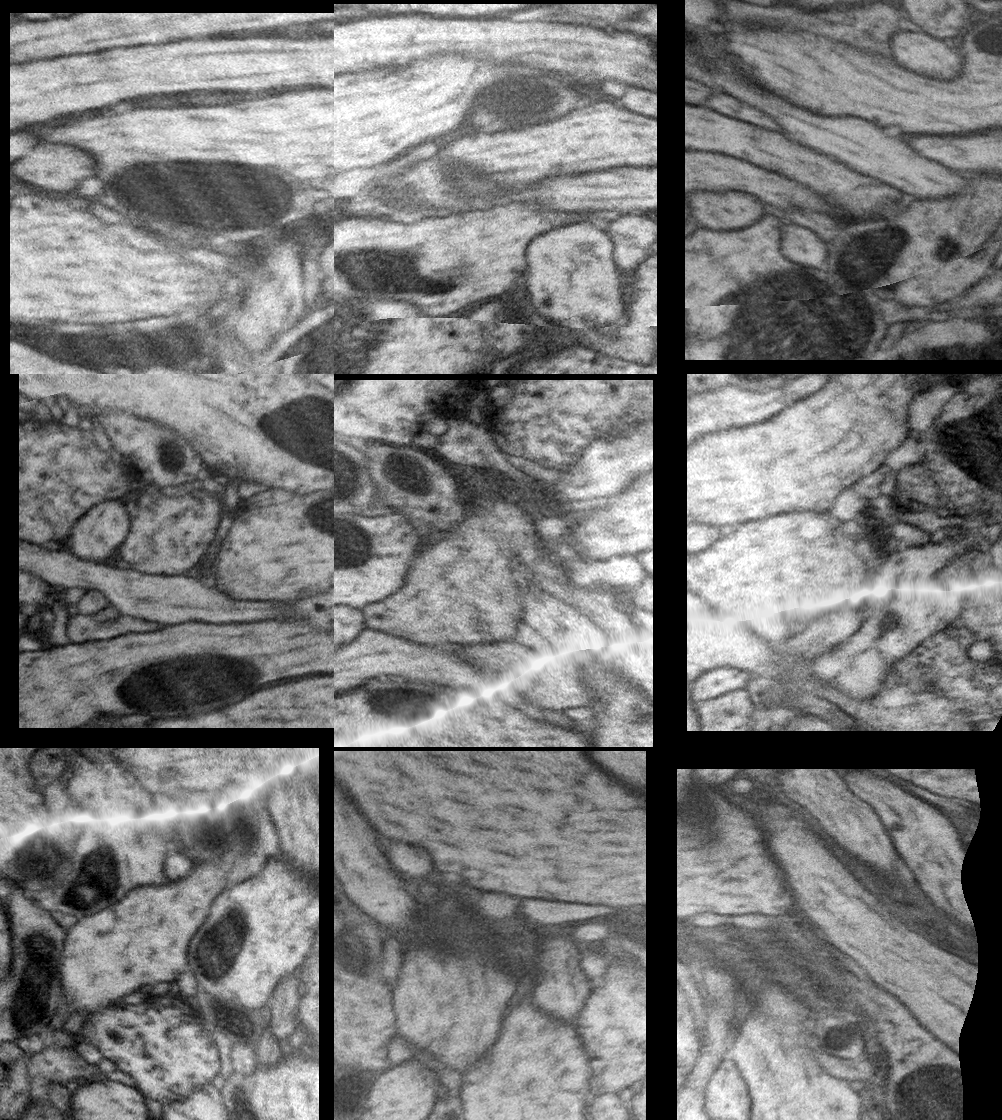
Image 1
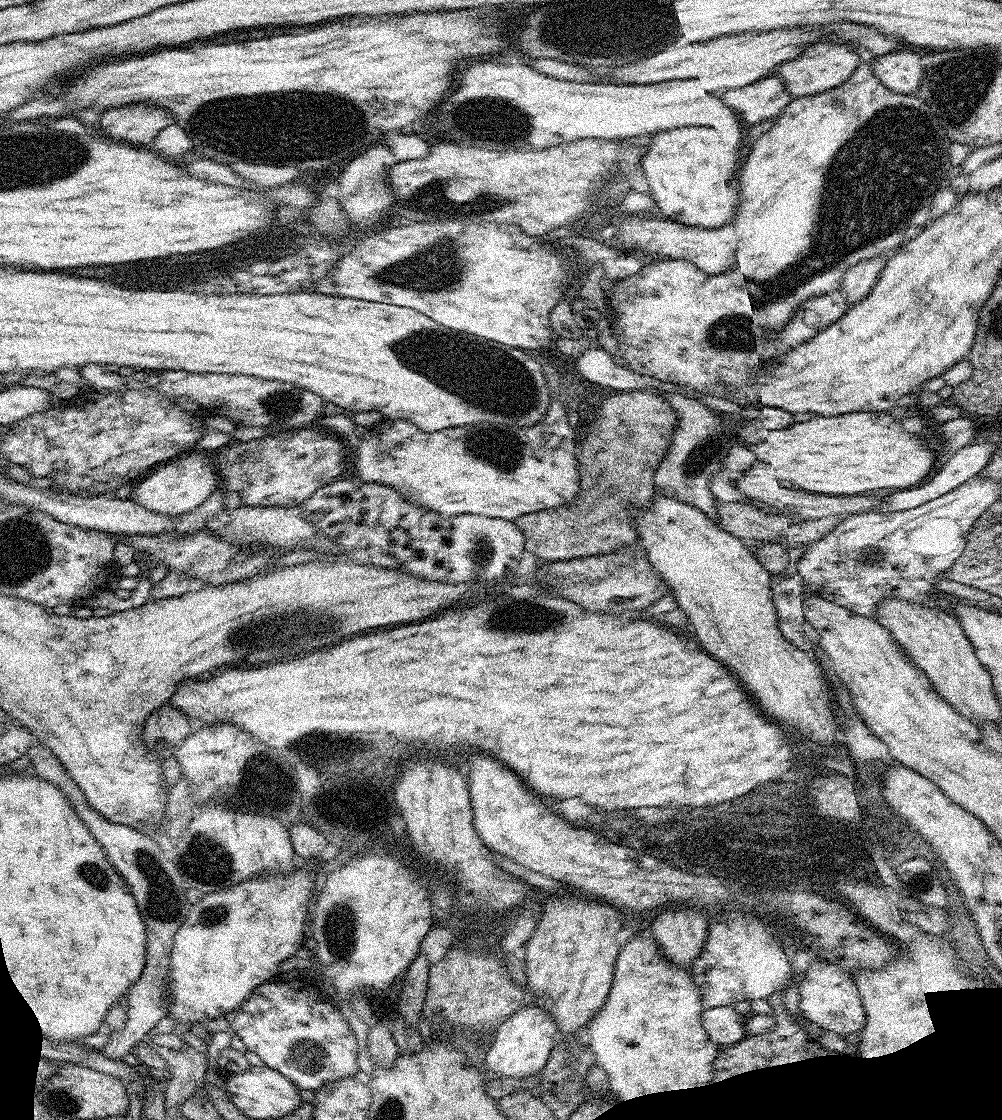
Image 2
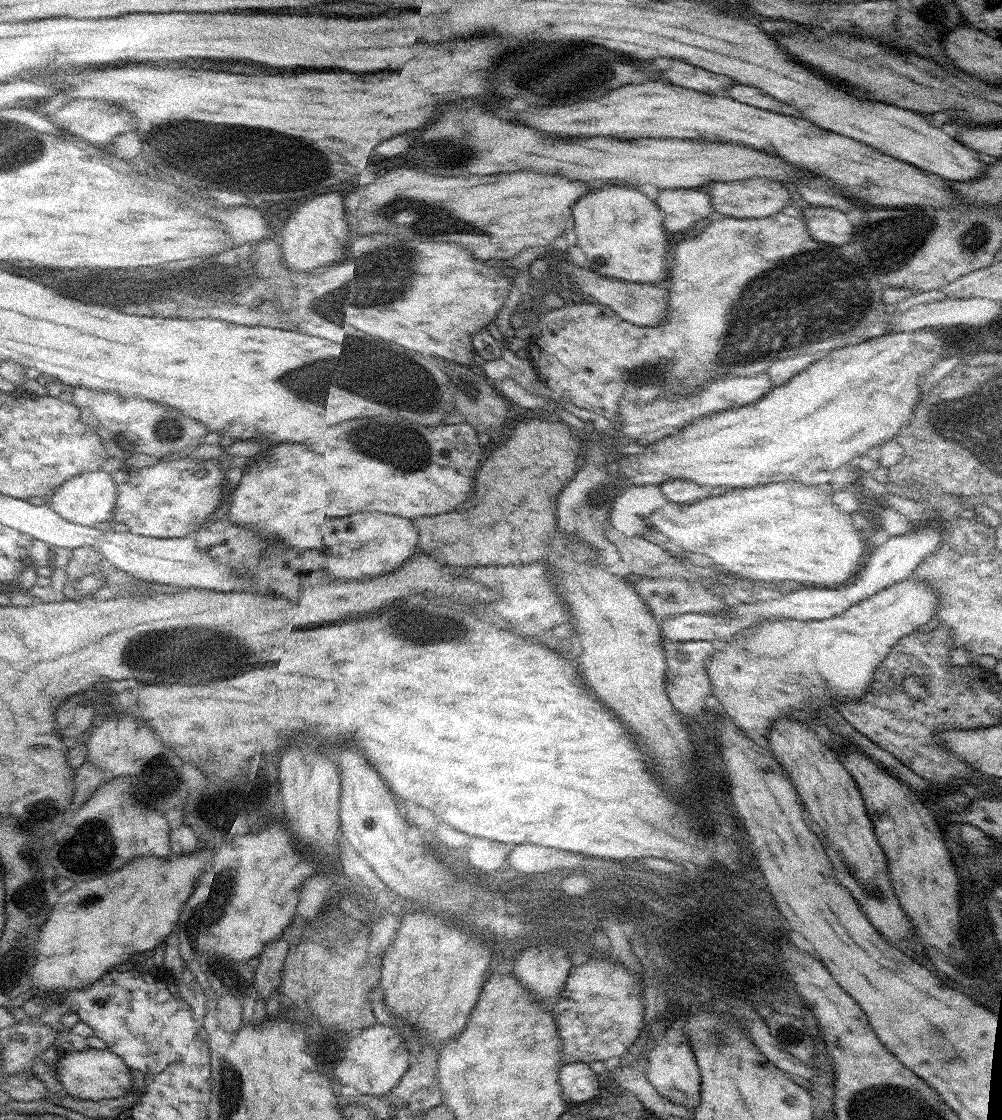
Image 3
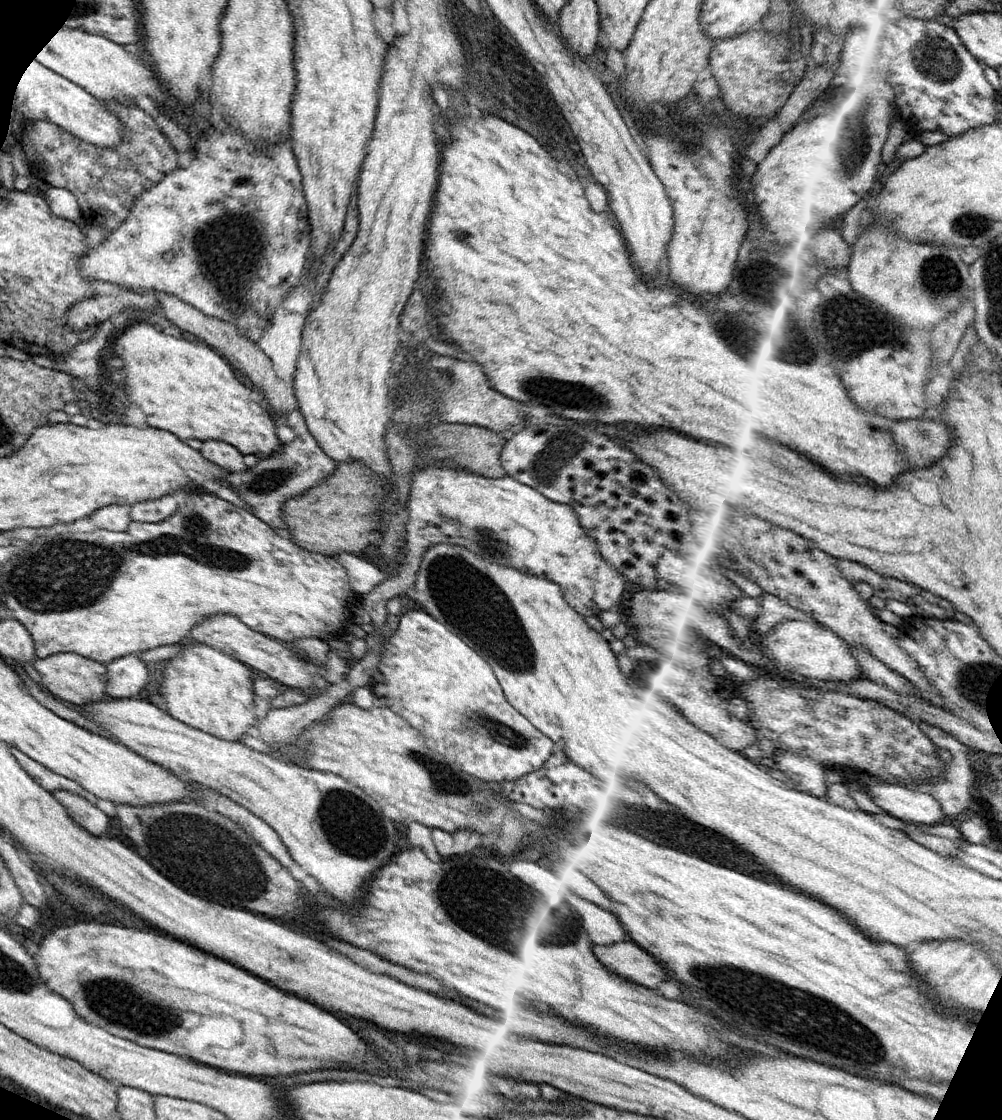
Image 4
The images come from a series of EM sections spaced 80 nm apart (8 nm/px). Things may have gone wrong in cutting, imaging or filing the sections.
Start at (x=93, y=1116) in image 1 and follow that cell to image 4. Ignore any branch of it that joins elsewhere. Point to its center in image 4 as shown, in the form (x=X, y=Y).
(x=993, y=39)

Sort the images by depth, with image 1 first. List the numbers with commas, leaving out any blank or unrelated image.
1, 3, 2, 4

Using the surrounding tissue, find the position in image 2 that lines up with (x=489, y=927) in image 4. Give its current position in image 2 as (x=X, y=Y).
(x=285, y=108)

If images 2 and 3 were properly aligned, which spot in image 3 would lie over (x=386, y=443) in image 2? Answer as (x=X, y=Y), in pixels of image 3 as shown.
(x=267, y=476)

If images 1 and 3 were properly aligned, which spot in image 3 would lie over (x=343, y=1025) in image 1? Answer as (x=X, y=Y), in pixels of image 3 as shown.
(x=334, y=973)

